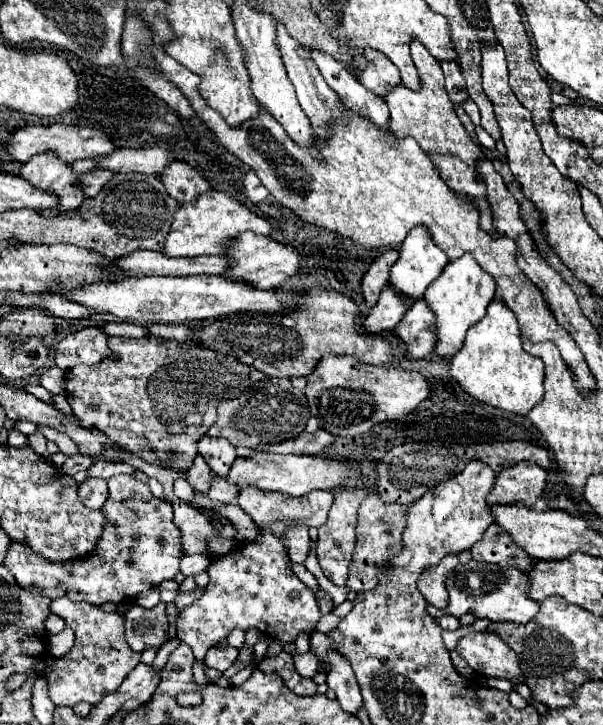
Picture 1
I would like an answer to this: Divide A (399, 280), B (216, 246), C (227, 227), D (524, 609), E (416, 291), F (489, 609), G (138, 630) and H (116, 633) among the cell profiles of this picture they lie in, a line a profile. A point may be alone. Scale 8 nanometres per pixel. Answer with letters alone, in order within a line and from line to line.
A E
B C
D F
G
H

